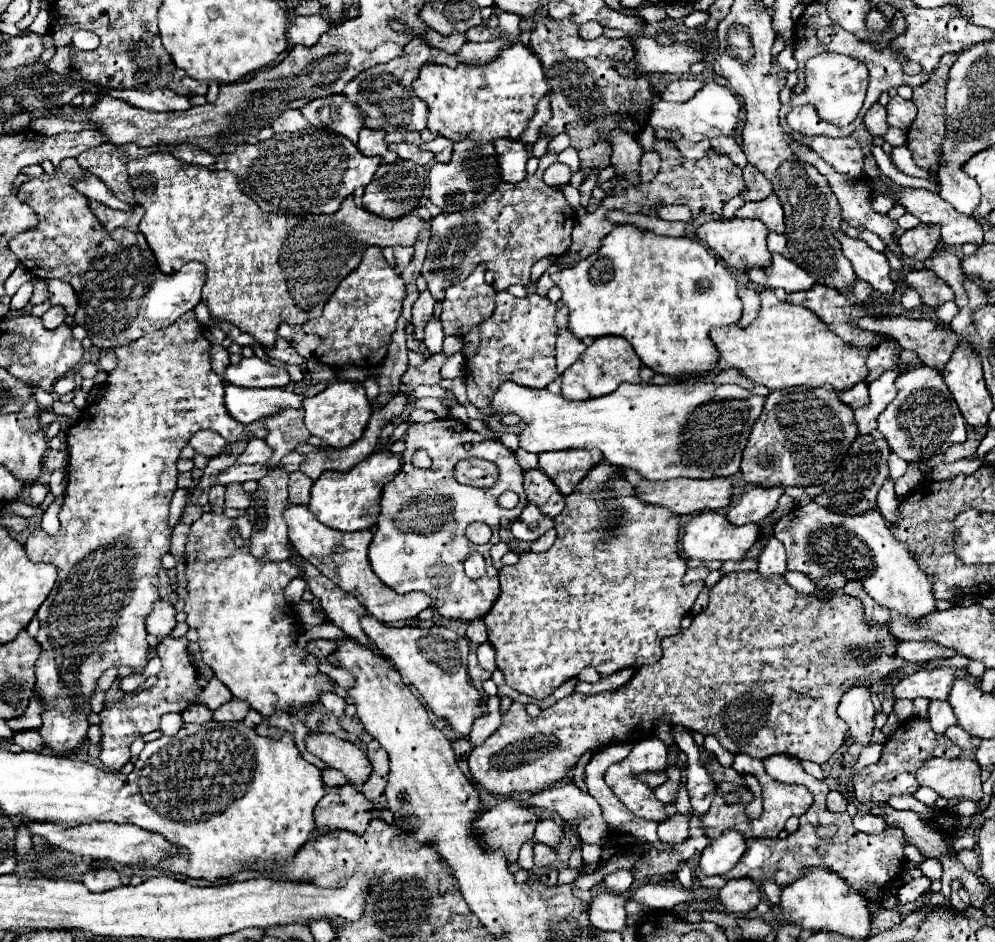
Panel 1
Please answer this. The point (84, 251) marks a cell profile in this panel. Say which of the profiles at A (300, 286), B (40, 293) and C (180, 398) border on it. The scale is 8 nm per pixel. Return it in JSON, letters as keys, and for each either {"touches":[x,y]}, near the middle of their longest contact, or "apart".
{"A":{"touches":[180,268]},"B":{"touches":[40,279]},"C":{"touches":[152,330]}}

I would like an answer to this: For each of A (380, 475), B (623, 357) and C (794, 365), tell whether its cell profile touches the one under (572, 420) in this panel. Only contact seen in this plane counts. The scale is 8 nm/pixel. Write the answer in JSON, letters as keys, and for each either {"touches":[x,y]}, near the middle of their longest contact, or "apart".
{"A":"apart","B":{"touches":[599,395]},"C":{"touches":[695,381]}}

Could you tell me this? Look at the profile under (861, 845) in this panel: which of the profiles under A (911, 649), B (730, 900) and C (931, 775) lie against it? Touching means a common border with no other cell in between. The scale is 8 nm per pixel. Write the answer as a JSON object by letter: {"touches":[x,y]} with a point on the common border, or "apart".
{"A":"apart","B":{"touches":[745,877]},"C":"apart"}

